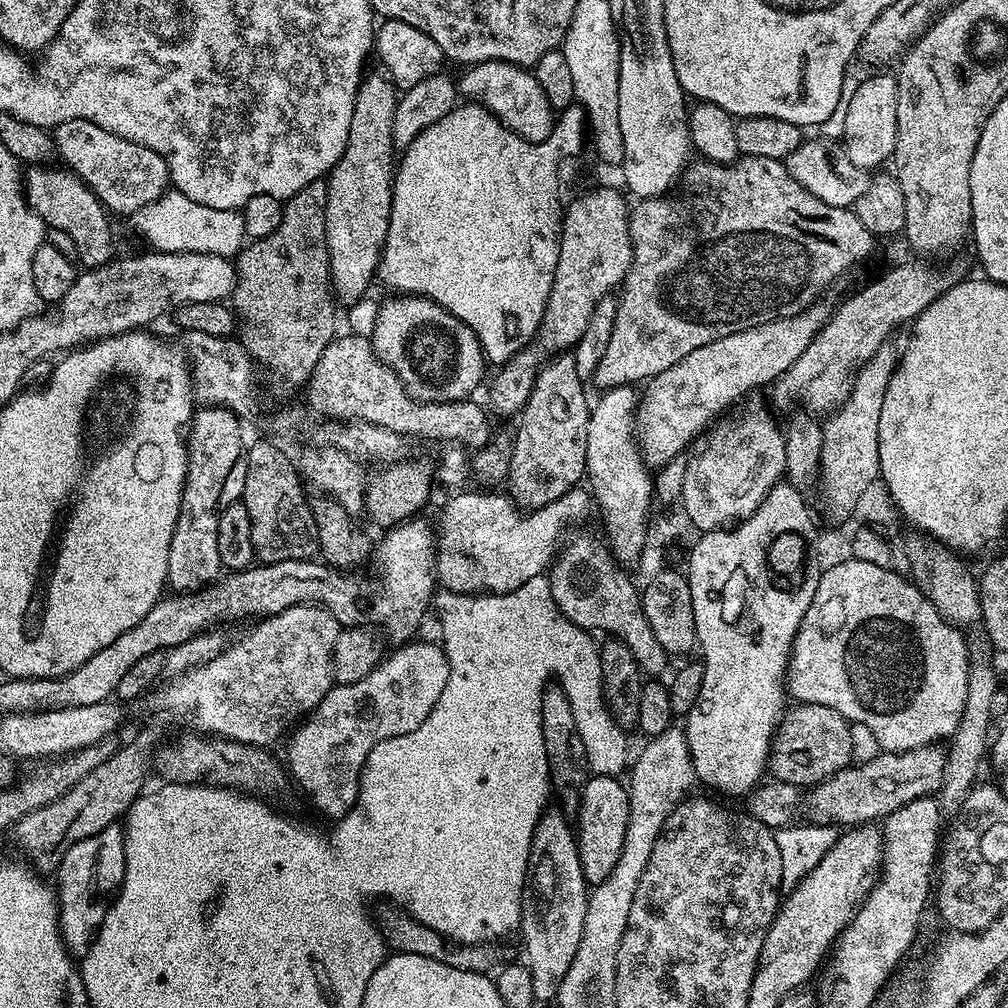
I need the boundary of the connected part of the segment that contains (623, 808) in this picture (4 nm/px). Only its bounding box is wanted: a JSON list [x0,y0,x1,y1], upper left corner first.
[576,775,627,886]

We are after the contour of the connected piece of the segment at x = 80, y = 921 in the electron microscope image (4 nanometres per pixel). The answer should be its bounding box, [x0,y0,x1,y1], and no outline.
[54,823,125,958]

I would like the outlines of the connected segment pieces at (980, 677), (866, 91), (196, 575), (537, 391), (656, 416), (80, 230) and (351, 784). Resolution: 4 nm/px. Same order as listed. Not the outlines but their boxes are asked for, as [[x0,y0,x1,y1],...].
[[938,638,998,814],[842,75,898,170],[166,407,246,594],[506,354,590,508],[636,302,830,470],[22,166,114,269],[287,639,451,818]]

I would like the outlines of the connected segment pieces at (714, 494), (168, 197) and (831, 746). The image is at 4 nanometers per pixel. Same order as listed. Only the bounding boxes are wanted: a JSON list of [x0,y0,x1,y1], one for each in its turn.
[[679,408,785,534],[130,190,246,257],[768,704,853,786]]

